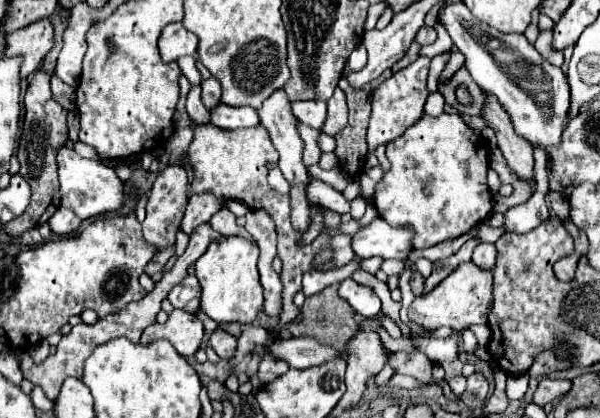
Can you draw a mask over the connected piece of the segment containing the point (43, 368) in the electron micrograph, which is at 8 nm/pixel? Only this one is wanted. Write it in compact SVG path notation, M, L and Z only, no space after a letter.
M207 223L207 225L199 225L199 229L195 229L195 233L191 233L191 239L189 239L189 245L187 245L185 253L177 259L177 263L173 265L171 271L165 271L165 273L163 273L163 279L155 285L155 289L153 289L151 293L147 293L141 301L127 305L127 307L121 309L119 313L111 313L111 315L107 315L107 317L97 319L95 325L79 323L79 325L71 327L71 331L59 341L57 351L51 353L41 365L35 365L35 363L31 361L31 357L23 355L23 359L21 359L23 377L29 379L33 385L41 385L43 391L45 391L45 395L47 395L51 401L55 401L55 397L59 395L59 389L61 389L63 381L65 381L69 375L71 375L71 377L81 377L81 375L83 375L83 363L85 363L85 359L93 353L93 349L95 349L97 345L103 345L103 343L107 343L107 341L111 341L111 339L115 339L115 337L127 337L129 341L139 343L139 337L141 337L141 333L145 331L145 327L149 327L151 323L155 323L155 317L157 317L157 313L161 311L161 301L169 295L171 287L177 285L179 281L183 281L183 277L187 275L187 267L189 267L191 263L195 263L195 261L207 251L207 245L211 245L211 241L219 241L219 239L225 239L225 235L217 233L209 223Z

